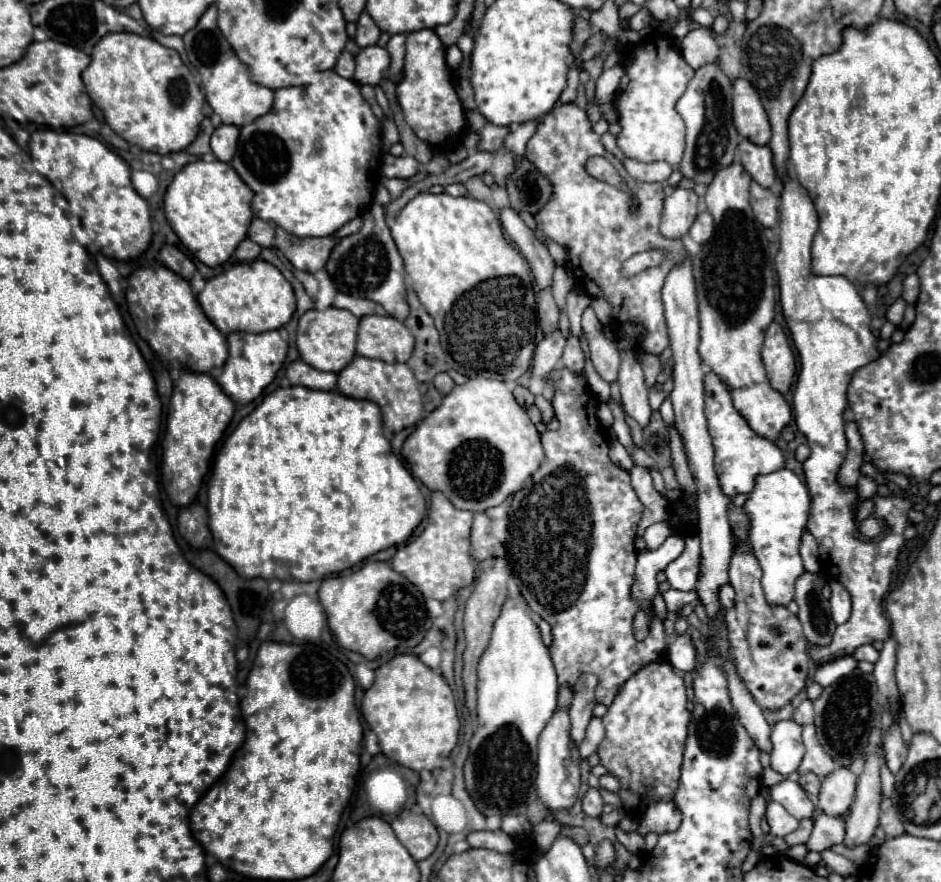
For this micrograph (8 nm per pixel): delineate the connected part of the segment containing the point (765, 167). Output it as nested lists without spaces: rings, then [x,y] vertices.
[[[742,140],[738,146],[738,158],[752,180],[758,182],[762,188],[772,188],[776,184],[776,170],[768,146],[756,146],[750,144],[750,140]]]

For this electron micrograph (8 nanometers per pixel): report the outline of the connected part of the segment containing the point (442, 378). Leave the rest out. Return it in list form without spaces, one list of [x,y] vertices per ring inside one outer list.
[[[440,372],[438,376],[434,376],[432,382],[434,382],[434,386],[438,388],[440,394],[448,394],[454,388],[454,382],[452,382],[452,378],[446,372]]]

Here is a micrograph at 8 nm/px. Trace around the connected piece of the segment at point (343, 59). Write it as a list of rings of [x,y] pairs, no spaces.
[[[342,50],[342,54],[338,56],[338,62],[336,62],[334,70],[342,78],[352,78],[352,74],[354,74],[354,56],[348,50]]]

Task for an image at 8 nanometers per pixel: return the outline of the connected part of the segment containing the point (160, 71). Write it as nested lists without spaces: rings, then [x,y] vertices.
[[[110,32],[94,46],[90,58],[90,66],[82,72],[84,86],[118,136],[156,154],[180,152],[194,142],[204,118],[204,94],[176,50],[148,36]]]

